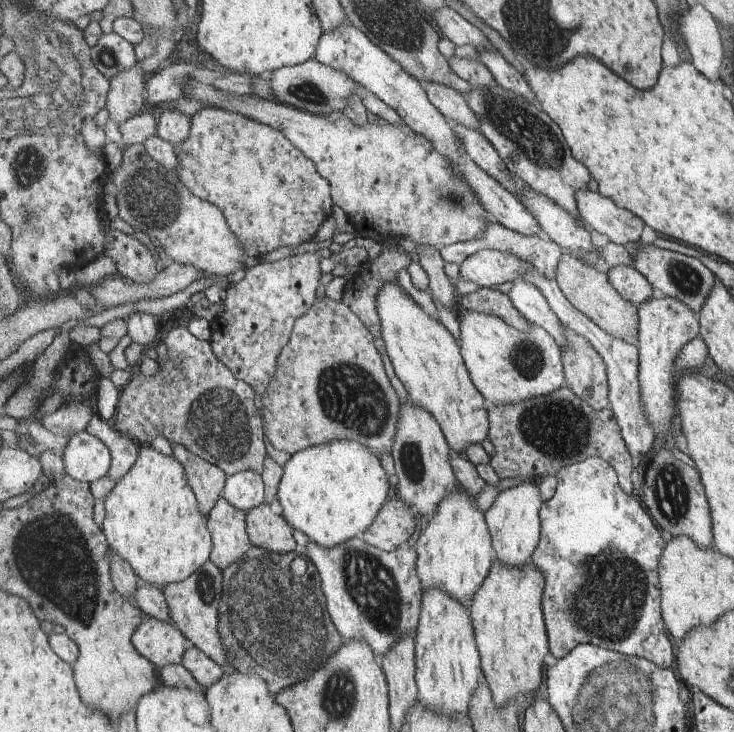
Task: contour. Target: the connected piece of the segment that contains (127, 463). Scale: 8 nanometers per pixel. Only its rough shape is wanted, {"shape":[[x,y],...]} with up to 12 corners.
{"shape":[[99,414],[88,431],[112,452],[110,476],[119,482],[137,462],[140,447]]}

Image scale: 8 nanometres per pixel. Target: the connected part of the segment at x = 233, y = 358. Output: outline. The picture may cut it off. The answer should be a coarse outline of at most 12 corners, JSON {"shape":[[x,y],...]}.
{"shape":[[319,251],[258,263],[211,322],[261,398],[317,300]]}

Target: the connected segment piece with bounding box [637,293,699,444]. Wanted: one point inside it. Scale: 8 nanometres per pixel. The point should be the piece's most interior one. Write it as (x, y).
(666, 324)

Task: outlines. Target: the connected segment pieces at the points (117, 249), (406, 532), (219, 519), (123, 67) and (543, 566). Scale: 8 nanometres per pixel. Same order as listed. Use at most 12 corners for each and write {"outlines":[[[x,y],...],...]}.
{"outlines":[[[106,226],[104,254],[136,283],[157,276],[155,258],[131,235]],[[398,496],[363,534],[391,552],[405,544],[417,516]],[[223,496],[208,516],[223,571],[253,546],[244,510]],[[102,34],[93,63],[109,80],[139,64],[134,45]],[[618,472],[557,474],[532,562],[550,652],[671,666],[663,540]]]}

